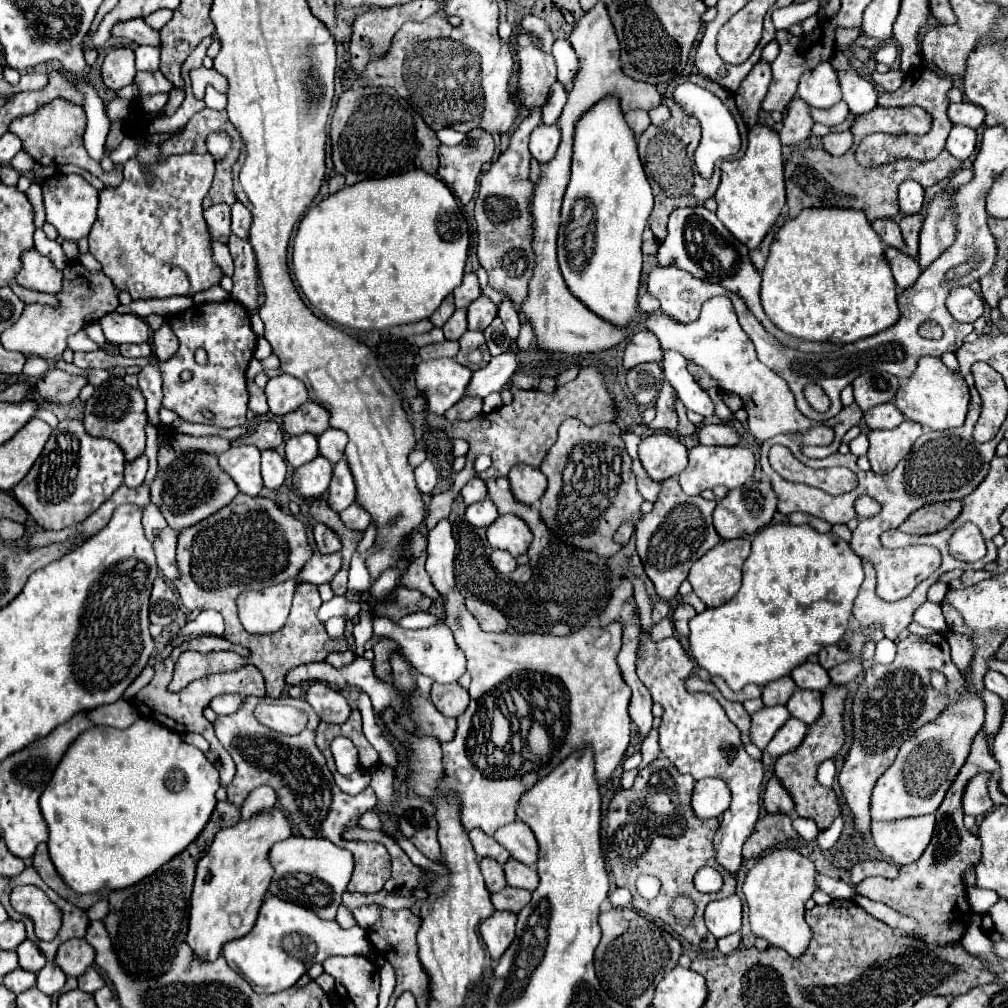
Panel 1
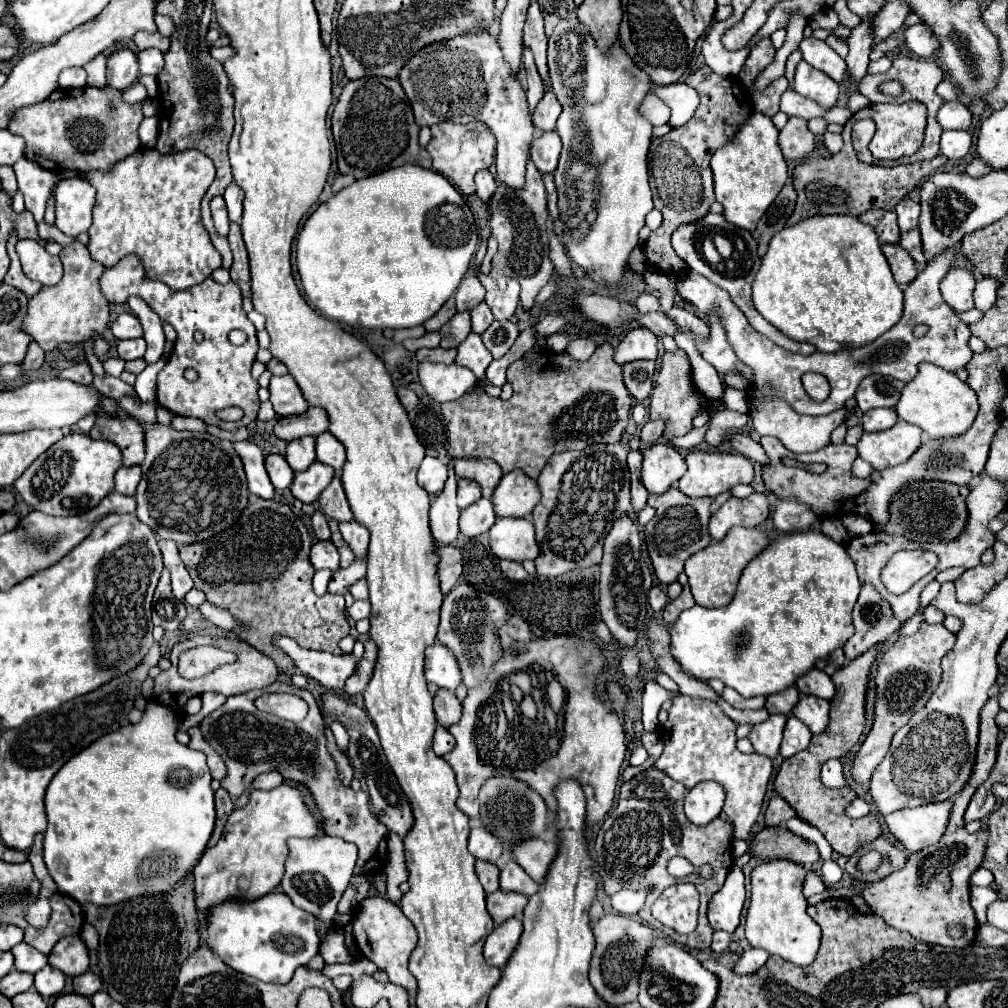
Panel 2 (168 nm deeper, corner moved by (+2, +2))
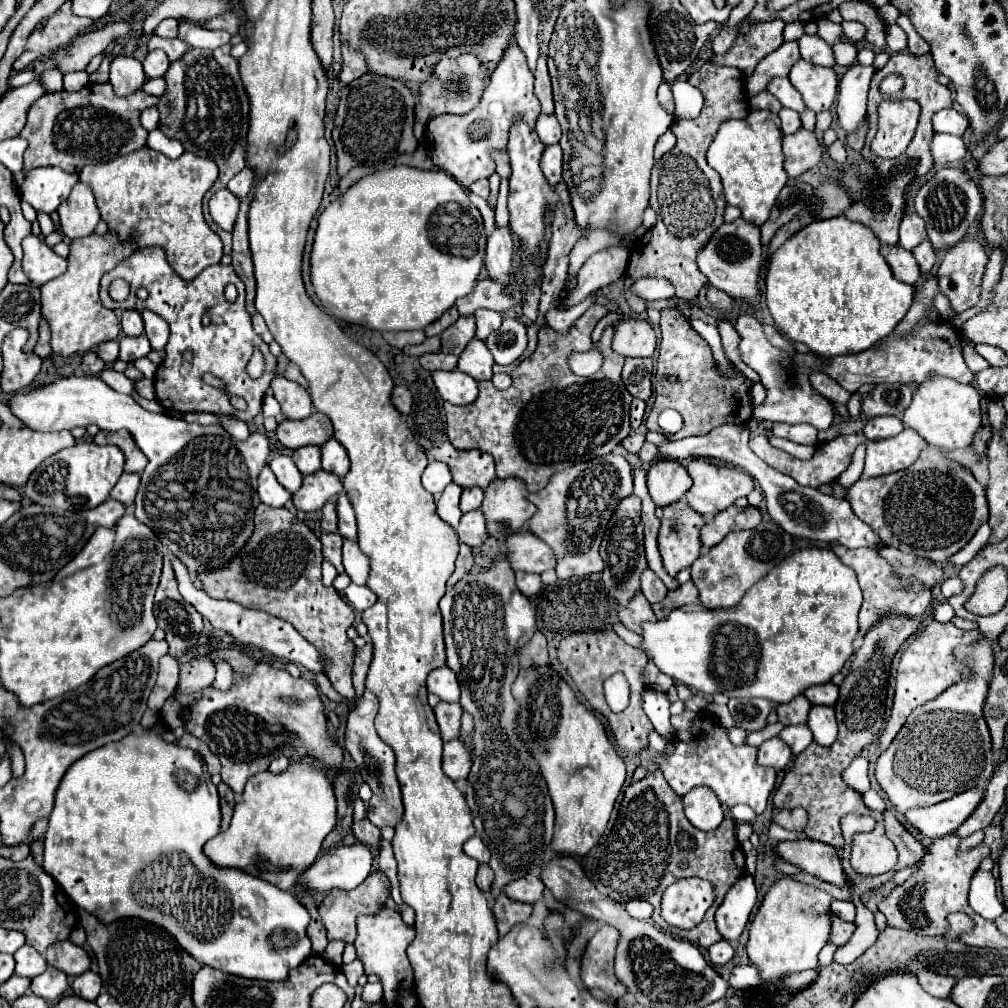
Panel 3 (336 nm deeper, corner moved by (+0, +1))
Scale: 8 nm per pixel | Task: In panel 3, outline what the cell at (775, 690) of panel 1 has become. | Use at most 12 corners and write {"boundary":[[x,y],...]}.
{"boundary":[[803,695],[777,705],[777,719],[783,725],[807,721],[811,703]]}

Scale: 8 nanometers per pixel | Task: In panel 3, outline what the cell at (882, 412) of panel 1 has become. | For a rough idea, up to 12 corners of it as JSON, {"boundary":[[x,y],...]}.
{"boundary":[[873,417],[865,423],[867,439],[887,439],[903,431],[897,417]]}

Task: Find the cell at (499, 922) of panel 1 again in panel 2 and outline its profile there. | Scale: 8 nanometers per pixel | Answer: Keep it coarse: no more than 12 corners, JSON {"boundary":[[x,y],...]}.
{"boundary":[[519,918],[495,926],[485,942],[489,966],[505,968],[519,944]]}

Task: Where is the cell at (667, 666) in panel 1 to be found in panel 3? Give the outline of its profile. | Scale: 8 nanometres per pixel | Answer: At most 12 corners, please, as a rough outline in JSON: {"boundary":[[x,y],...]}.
{"boundary":[[699,711],[657,767],[683,797],[707,785],[765,811],[775,769]]}

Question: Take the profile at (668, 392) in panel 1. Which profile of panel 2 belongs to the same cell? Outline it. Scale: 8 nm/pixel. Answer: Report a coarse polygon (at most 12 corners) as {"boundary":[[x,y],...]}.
{"boundary":[[663,420],[647,422],[641,430],[641,442],[655,444],[663,436]]}

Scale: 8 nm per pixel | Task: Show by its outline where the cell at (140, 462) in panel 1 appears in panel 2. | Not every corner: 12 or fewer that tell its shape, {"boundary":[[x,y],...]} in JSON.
{"boundary":[[119,468],[115,490],[135,496],[141,480],[141,468]]}

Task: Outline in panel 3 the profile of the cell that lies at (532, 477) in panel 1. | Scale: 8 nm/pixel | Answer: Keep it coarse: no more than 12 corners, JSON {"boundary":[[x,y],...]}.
{"boundary":[[517,477],[491,481],[481,509],[491,535],[535,515]]}

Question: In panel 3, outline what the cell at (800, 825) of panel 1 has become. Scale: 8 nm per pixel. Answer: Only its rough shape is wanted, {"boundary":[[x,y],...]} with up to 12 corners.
{"boundary":[[771,825],[771,841],[797,839],[795,831]]}

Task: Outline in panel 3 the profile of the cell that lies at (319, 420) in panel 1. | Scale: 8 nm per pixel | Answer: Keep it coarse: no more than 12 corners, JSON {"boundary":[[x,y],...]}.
{"boundary":[[323,413],[283,419],[277,439],[289,449],[323,445],[331,421]]}

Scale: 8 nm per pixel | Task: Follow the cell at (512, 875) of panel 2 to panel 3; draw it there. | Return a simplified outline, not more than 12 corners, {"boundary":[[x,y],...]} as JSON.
{"boundary":[[529,873],[503,891],[515,901],[535,903],[545,885]]}

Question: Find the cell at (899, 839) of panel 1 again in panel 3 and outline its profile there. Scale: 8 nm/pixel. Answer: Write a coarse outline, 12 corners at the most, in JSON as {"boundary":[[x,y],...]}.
{"boundary":[[979,789],[905,819],[929,839],[953,833],[979,805]]}

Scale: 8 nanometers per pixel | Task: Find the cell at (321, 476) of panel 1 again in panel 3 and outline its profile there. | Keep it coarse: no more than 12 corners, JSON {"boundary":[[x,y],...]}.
{"boundary":[[319,469],[303,477],[293,503],[317,511],[339,491],[341,479]]}

